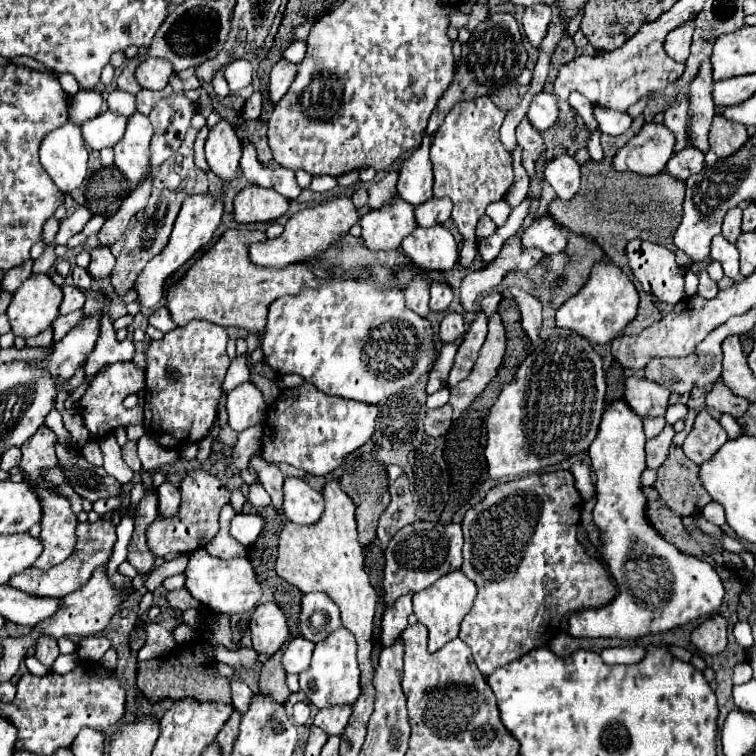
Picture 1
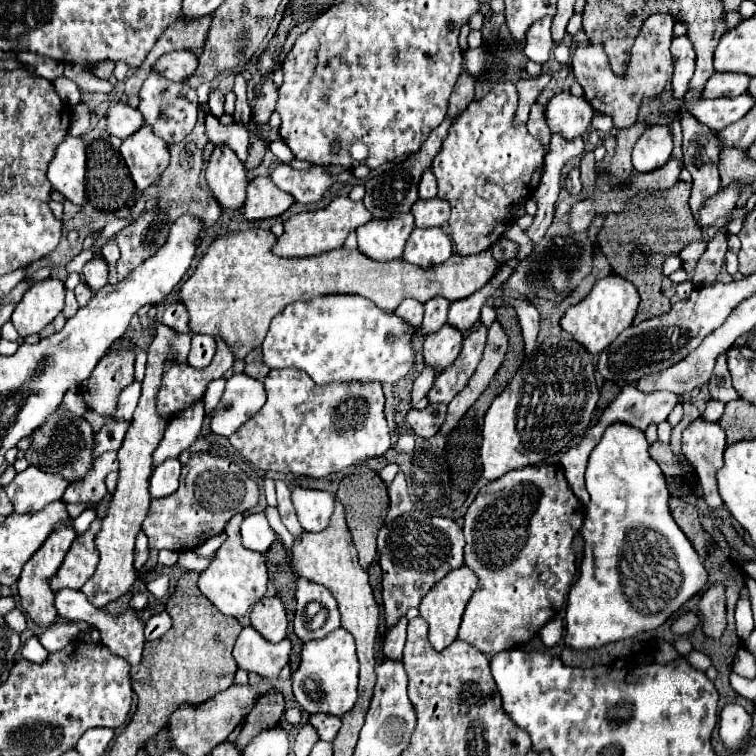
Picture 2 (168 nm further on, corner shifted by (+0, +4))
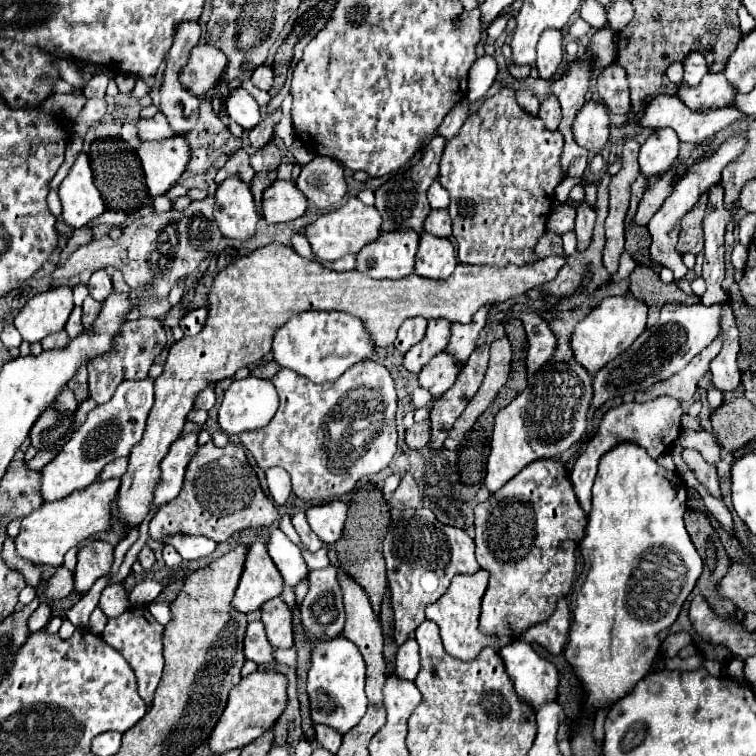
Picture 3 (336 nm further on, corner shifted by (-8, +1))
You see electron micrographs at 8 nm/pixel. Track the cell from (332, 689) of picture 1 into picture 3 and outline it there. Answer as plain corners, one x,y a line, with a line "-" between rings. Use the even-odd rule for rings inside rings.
337,636
313,648
311,670
307,678
307,694
311,702
313,724
325,724
341,734
349,732
367,710
367,696
363,686
365,686
365,662
355,644
351,644
343,636

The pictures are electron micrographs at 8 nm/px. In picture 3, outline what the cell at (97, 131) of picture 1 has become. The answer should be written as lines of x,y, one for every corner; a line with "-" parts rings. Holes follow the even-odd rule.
161,112
155,114
149,120
139,118
135,124
139,126
139,138
141,138
141,142
145,142
145,140
165,140
165,138
177,136
175,130
171,130
167,118
163,118

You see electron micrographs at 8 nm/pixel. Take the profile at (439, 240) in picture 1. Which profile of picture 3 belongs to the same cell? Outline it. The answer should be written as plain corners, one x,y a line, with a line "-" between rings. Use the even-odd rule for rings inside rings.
423,234
415,256
415,274
431,280
449,278
457,266
455,248
447,238

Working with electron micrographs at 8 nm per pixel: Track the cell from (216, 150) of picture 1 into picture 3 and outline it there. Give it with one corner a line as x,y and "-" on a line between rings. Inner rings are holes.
237,176
227,178
215,192
215,220
225,238
249,240
255,236
257,210
253,194

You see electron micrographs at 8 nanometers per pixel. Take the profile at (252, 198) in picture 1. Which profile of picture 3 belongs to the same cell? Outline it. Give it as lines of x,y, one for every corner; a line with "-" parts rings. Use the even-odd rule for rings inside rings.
275,180
263,192
263,218
269,224
301,218
307,210
307,198
291,180

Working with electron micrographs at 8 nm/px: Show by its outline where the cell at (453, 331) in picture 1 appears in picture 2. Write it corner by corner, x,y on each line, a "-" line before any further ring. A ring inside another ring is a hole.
445,323
441,331
435,331
435,335
429,335
425,339
423,345
425,363
433,365
437,371
443,371
457,359
461,351
461,343
463,343
463,335
455,331
455,327
451,327
449,323

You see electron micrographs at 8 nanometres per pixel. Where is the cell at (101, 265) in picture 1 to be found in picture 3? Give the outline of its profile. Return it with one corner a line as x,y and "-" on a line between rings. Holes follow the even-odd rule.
97,270
97,272
89,278
87,286
89,286
89,296
91,296
93,300
101,300
101,302
113,292
111,278
109,278
109,274
107,274
105,270

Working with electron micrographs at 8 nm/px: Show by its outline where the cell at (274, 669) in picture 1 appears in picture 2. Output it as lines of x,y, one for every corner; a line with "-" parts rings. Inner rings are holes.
271,691
271,693
261,695
257,699
253,711
247,715
245,725
243,725
243,729
237,737
239,749
243,749
259,731
279,723
279,717
283,715
283,709
285,709
285,697
279,691

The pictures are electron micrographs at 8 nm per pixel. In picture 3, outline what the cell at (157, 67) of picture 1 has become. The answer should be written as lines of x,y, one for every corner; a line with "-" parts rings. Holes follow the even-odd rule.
199,44
191,50
187,66
181,70
181,86
197,98
223,98
219,82
227,66
227,56
211,44

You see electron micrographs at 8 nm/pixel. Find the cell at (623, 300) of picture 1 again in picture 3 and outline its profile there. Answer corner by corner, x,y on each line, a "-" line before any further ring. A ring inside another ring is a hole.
633,296
605,298
575,328
575,334
571,338
571,350
573,350
575,362
579,362
593,376
607,362
611,362
615,356
619,356
623,350
627,350
635,342
635,338
639,338
639,334
645,330
645,322
647,322
645,302
641,302

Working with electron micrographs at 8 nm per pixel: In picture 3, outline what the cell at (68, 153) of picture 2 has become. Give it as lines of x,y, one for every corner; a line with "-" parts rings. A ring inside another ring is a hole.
81,152
59,186
61,198
61,218
63,222
77,230
87,226
91,220
99,218
105,212
103,198
93,184
93,172
89,166
89,158

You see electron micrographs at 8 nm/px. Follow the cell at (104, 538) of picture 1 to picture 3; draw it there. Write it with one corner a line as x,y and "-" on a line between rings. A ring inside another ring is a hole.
103,540
89,542
77,552
75,592
87,592
95,580
105,576
113,566
113,546

